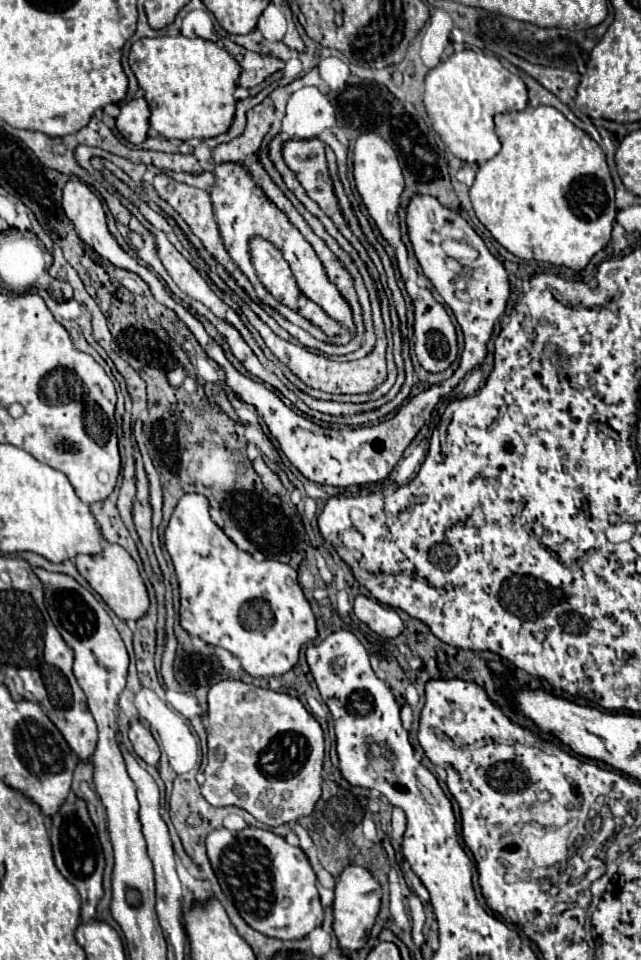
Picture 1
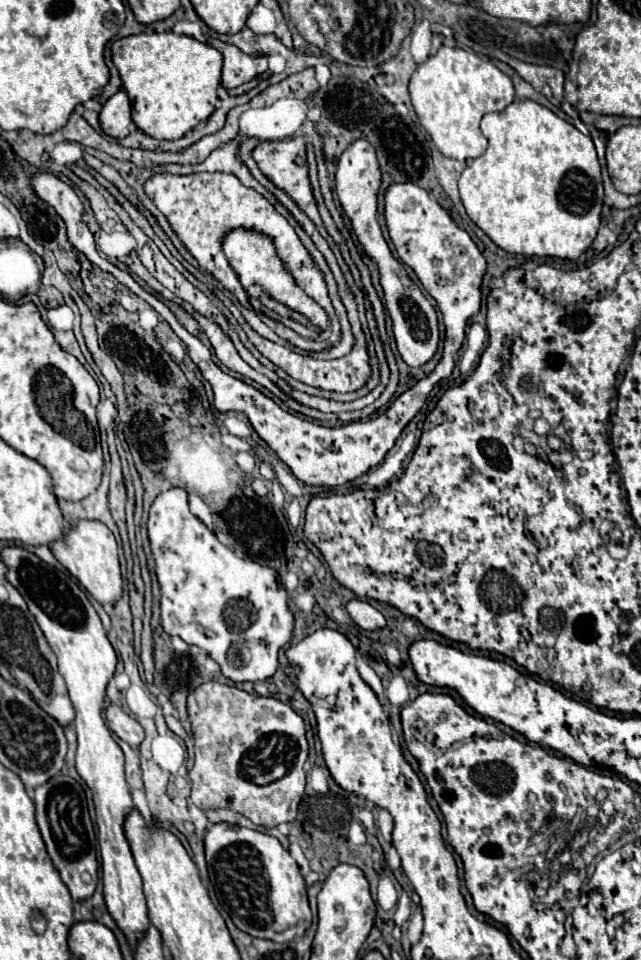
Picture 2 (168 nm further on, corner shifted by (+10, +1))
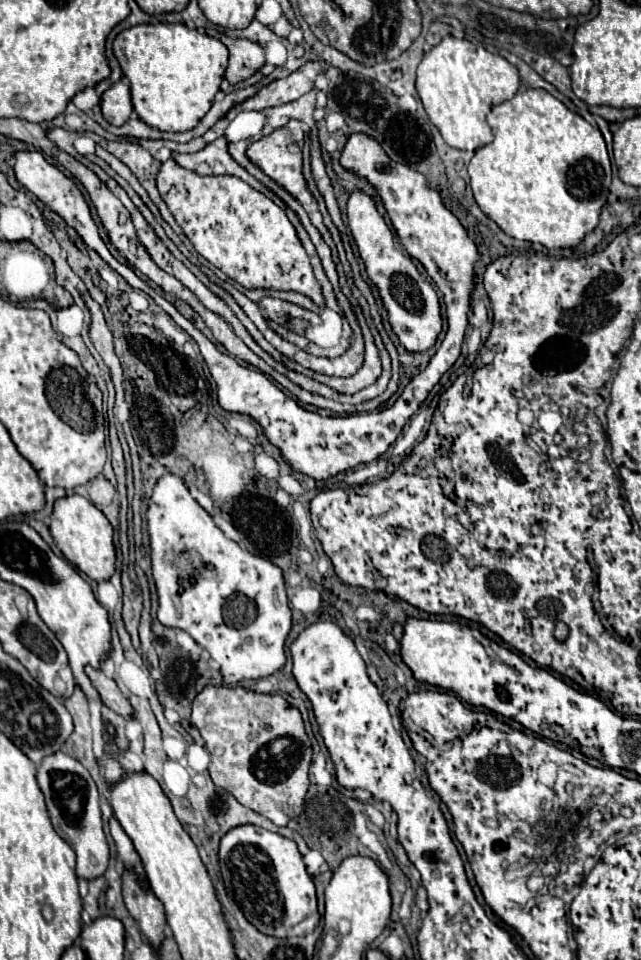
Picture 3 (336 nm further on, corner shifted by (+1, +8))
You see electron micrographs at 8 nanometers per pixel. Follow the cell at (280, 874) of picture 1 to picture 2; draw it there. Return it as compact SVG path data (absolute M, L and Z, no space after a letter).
M217 823L205 835L205 857L219 905L227 909L241 931L251 937L287 943L309 929L311 909L305 879L291 853L283 849L275 837L229 823Z

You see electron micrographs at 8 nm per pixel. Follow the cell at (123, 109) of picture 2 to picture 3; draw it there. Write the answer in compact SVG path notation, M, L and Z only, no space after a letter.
M120 80L112 88L108 88L102 94L102 114L112 126L122 126L132 116L132 98L130 98L130 86Z

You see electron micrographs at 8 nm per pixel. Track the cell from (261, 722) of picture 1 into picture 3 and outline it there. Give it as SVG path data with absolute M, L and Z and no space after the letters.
M206 686L196 698L194 698L194 704L192 704L192 724L200 730L200 736L204 738L206 742L206 750L212 758L212 764L208 768L210 772L210 778L212 782L230 792L242 806L266 816L268 820L272 820L276 826L286 826L290 820L296 820L302 812L302 806L304 806L304 796L308 792L308 786L310 786L310 780L308 780L308 770L310 770L310 762L312 762L312 744L310 744L310 738L306 734L306 728L304 728L304 720L302 720L302 714L296 706L292 706L288 700L284 700L280 694L260 694L260 692L252 692L252 690L246 690L242 686L236 686L236 688L230 688L230 686Z

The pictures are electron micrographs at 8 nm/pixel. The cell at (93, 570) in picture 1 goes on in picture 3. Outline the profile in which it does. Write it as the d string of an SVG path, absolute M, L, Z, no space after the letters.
M78 494L56 500L50 532L54 544L60 548L64 558L70 564L74 564L80 572L84 572L88 578L100 582L100 580L110 580L114 576L114 564L116 564L114 528L108 522L108 518L90 500Z

